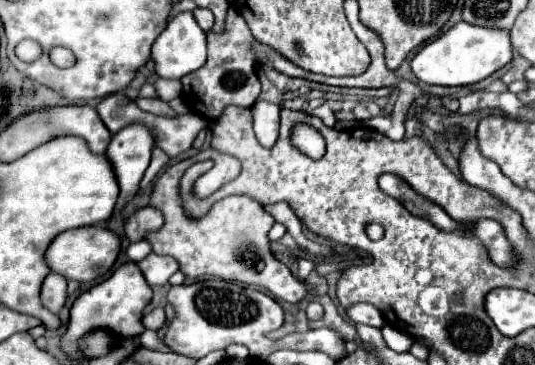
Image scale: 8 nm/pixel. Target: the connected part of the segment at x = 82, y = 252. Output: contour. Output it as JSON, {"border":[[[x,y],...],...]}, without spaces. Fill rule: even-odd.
{"border":[[[81,226],[57,234],[45,252],[45,262],[51,272],[61,274],[67,280],[91,282],[109,272],[119,254],[119,246],[121,246],[119,236],[113,234],[111,230],[101,226]]]}

